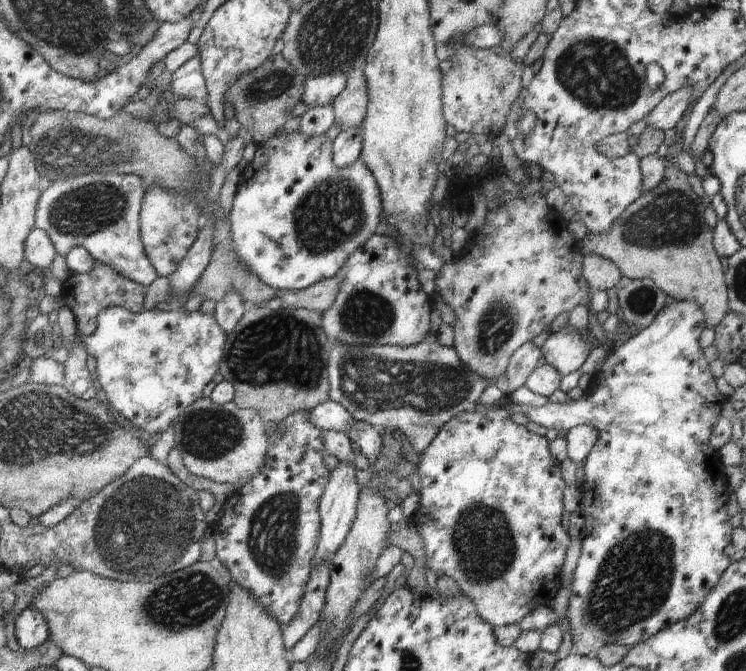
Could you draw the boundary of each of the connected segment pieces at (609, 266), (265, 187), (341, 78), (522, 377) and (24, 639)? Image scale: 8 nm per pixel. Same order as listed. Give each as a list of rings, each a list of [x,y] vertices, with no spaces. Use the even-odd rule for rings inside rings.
[[[598,255],[583,256],[582,270],[592,290],[598,291],[614,288],[622,275],[611,260]]]
[[[283,128],[256,144],[254,159],[241,171],[228,217],[235,253],[247,269],[277,291],[299,291],[334,277],[346,259],[376,234],[383,208],[378,183],[361,159],[338,168],[332,158],[333,142],[325,134],[305,135],[300,128],[289,133]]]
[[[343,72],[323,74],[307,78],[301,100],[308,106],[332,104],[346,86],[348,75]]]
[[[533,341],[523,344],[512,354],[505,370],[510,393],[525,386],[528,375],[538,366],[541,356],[541,349]]]
[[[26,607],[14,622],[14,632],[22,649],[33,649],[44,644],[51,636],[41,612]]]

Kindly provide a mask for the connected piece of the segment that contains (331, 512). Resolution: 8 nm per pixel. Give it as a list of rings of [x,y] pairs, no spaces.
[[[338,461],[336,467],[330,470],[330,476],[321,499],[319,500],[319,517],[321,518],[320,536],[313,558],[313,568],[320,563],[328,563],[331,556],[338,550],[349,533],[356,514],[359,490],[361,489],[355,477],[355,467],[350,463]]]

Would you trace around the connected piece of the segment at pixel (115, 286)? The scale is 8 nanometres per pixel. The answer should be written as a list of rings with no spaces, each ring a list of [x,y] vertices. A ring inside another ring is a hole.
[[[95,262],[95,267],[88,274],[70,272],[68,278],[63,282],[62,288],[64,304],[74,313],[78,332],[83,335],[93,333],[97,326],[97,314],[103,308],[122,307],[133,313],[142,312],[147,291],[147,287],[128,280],[112,267],[100,265],[98,262]]]

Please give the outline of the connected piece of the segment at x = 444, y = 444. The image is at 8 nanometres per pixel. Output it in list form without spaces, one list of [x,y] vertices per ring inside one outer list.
[[[482,405],[473,406],[449,420],[432,440],[430,446],[422,452],[421,461],[418,464],[418,482],[420,484],[419,503],[416,514],[412,516],[410,522],[419,528],[425,546],[425,568],[432,569],[437,576],[446,575],[452,578],[459,586],[462,594],[466,595],[476,607],[479,615],[489,622],[494,628],[516,625],[522,618],[542,606],[551,602],[554,596],[540,596],[540,594],[554,594],[561,588],[560,574],[566,556],[566,550],[570,546],[570,536],[562,525],[563,509],[562,498],[564,488],[567,484],[562,479],[561,462],[550,453],[548,445],[550,441],[544,435],[537,435],[528,431],[524,425],[517,424],[510,419],[506,409],[502,407],[492,407],[490,409]]]

